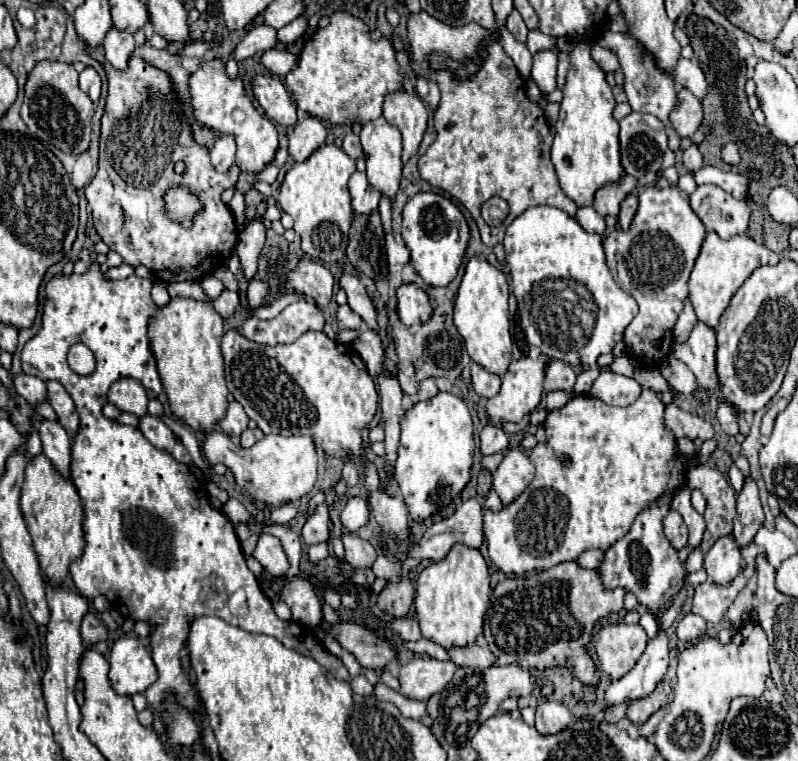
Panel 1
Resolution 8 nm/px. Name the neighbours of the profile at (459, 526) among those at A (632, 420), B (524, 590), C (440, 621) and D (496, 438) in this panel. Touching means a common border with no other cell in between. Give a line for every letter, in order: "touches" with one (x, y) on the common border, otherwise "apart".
A: touches (482, 524)
B: apart
C: touches (451, 548)
D: apart

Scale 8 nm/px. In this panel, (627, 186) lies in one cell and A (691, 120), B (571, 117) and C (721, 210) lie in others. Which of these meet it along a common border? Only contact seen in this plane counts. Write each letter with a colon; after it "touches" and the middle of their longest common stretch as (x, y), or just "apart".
A: apart
B: touches (604, 185)
C: apart

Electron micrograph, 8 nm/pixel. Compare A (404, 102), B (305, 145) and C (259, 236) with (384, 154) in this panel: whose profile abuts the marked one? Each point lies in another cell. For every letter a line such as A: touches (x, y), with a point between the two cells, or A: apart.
A: touches (400, 134)
B: apart
C: apart

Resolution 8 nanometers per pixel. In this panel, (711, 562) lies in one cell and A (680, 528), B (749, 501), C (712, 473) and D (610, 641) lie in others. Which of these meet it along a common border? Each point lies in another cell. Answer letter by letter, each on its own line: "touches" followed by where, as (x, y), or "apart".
A: apart
B: touches (735, 540)
C: touches (715, 541)
D: apart

